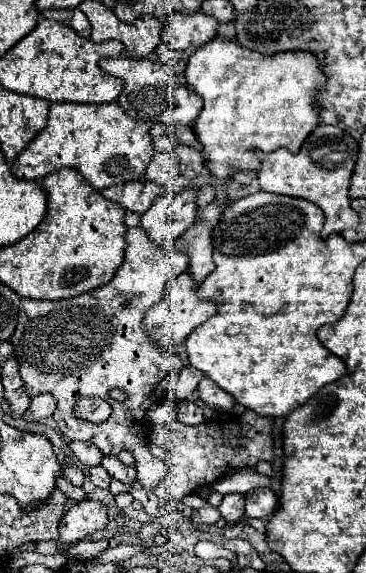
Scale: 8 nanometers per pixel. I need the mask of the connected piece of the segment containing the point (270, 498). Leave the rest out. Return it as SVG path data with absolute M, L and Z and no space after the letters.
M252 489L246 493L246 517L270 517L278 507L278 497L270 489Z

